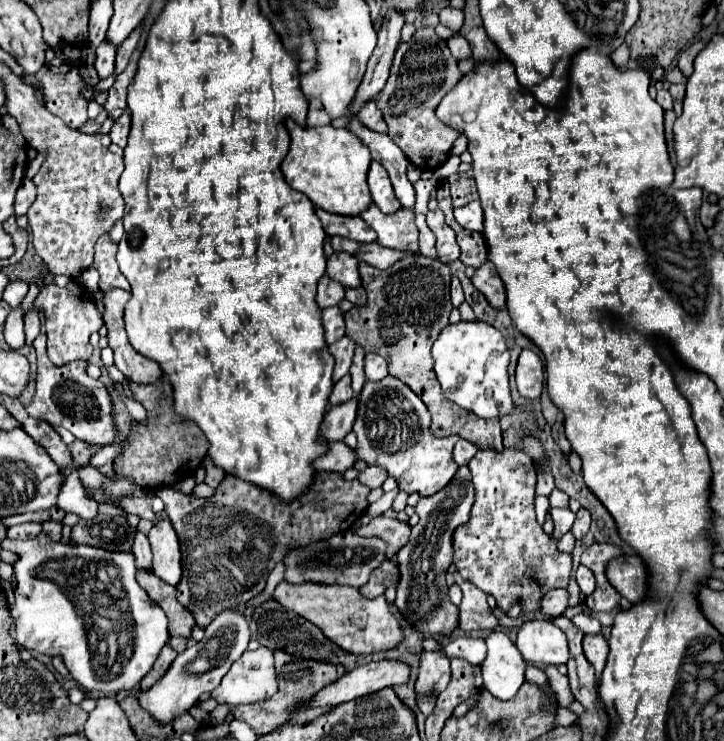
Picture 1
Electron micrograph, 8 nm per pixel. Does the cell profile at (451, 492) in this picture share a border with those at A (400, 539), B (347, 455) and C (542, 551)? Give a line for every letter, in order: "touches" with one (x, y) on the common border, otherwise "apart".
A: touches (405, 544)
B: apart
C: touches (470, 512)

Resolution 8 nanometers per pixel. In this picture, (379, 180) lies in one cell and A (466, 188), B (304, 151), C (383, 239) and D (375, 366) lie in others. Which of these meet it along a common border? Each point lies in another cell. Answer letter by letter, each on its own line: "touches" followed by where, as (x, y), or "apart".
A: apart
B: touches (367, 182)
C: touches (383, 212)
D: apart

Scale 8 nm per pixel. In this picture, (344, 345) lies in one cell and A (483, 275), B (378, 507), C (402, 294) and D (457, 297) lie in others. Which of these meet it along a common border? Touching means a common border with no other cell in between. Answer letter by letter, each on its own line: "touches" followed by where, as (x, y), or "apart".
A: apart
B: apart
C: touches (351, 339)
D: apart

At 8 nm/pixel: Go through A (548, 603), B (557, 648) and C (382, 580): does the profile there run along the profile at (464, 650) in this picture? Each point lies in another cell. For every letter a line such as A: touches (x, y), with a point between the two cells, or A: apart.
A: apart
B: apart
C: apart

